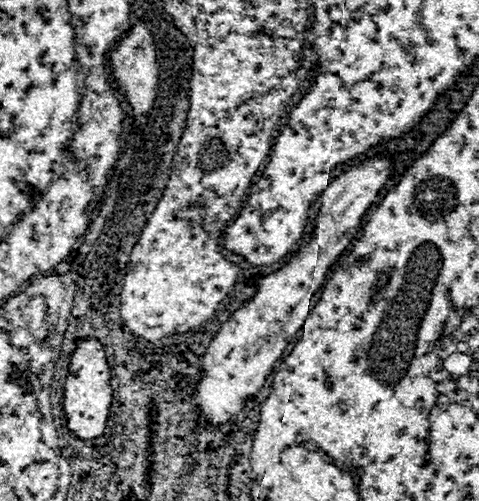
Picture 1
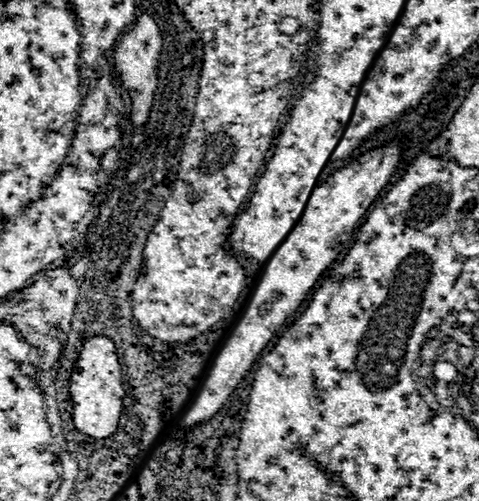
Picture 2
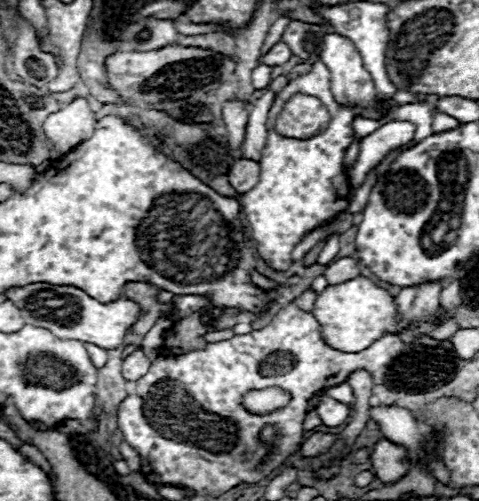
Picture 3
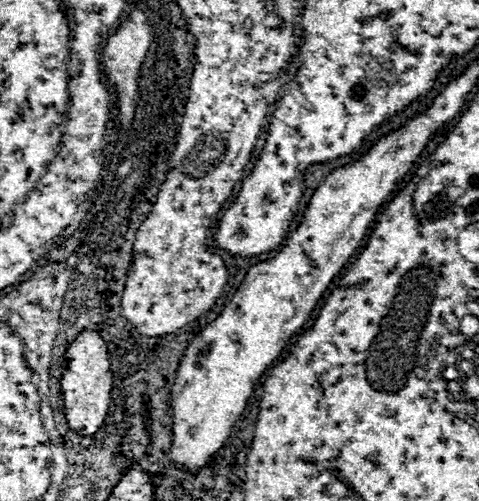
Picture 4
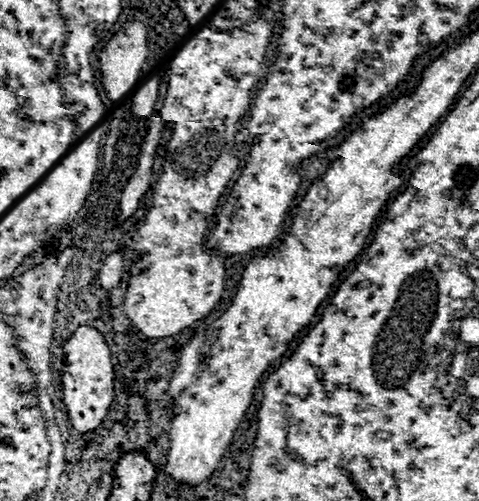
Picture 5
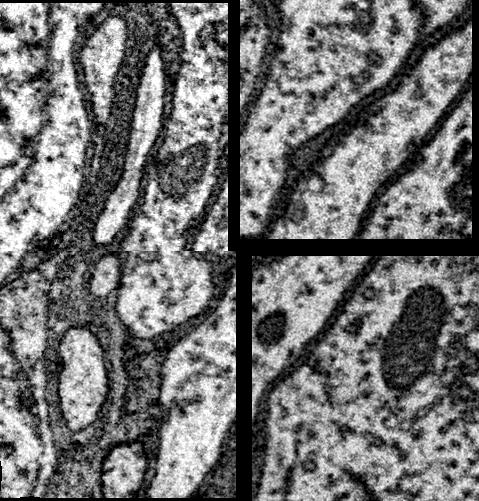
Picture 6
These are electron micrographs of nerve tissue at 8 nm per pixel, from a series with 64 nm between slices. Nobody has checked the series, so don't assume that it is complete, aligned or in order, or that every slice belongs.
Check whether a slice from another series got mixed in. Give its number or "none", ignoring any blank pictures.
3

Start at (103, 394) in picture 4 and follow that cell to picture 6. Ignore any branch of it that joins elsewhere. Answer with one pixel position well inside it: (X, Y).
(83, 382)

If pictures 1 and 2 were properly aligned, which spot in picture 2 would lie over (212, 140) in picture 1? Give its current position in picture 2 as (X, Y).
(221, 133)

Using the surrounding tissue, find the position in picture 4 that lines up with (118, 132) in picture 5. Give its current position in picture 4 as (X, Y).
(120, 141)

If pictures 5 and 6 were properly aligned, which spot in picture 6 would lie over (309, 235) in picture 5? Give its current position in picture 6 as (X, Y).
(299, 227)

